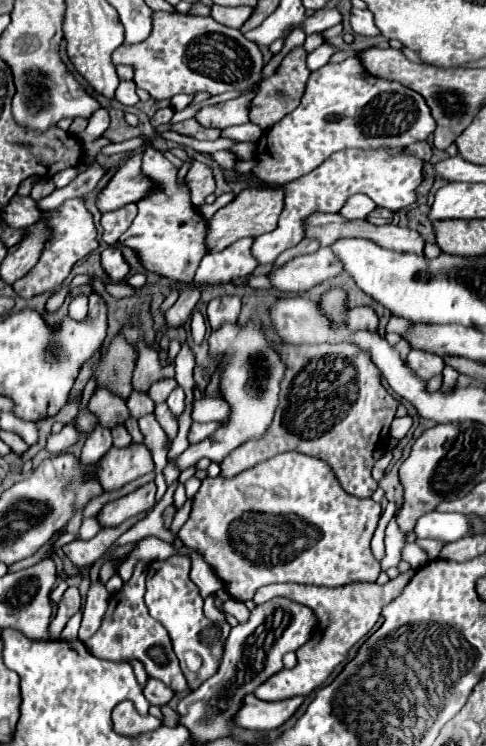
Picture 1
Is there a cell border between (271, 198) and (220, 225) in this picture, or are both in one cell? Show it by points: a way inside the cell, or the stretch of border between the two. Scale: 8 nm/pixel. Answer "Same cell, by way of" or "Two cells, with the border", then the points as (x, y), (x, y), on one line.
Same cell, by way of (246, 212)

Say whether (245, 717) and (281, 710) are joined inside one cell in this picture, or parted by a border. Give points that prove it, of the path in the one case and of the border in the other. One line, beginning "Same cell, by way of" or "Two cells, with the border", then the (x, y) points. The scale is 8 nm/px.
Same cell, by way of (263, 719)

